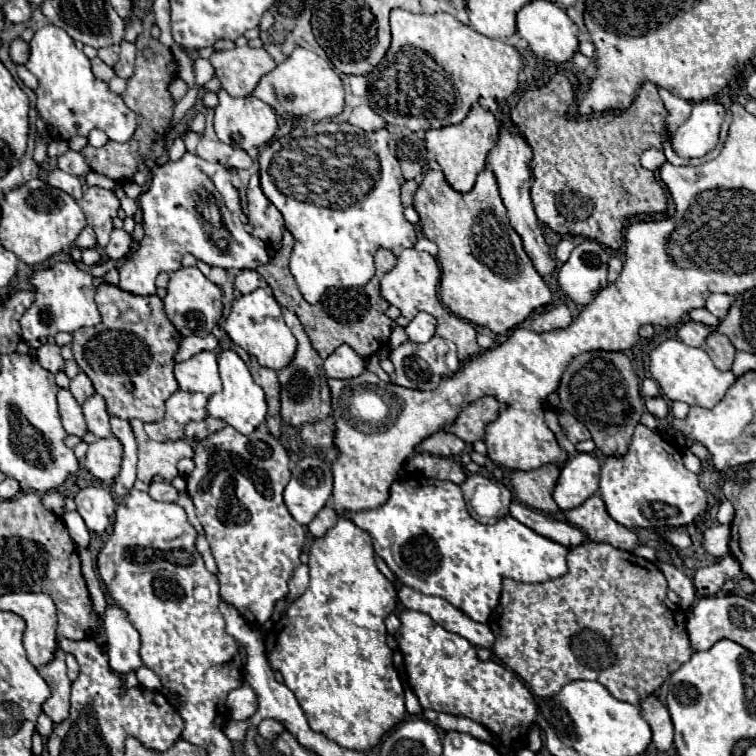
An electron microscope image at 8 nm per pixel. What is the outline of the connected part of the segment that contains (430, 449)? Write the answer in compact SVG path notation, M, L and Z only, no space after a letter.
M438 431L436 435L430 435L428 439L424 439L420 443L420 449L424 453L430 455L438 455L438 457L456 457L464 451L466 443L456 439L456 435L448 433L448 431Z

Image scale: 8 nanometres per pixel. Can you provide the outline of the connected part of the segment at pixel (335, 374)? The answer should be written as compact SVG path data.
M340 345L326 361L324 361L326 375L332 379L352 379L358 377L366 367L364 359L348 345Z

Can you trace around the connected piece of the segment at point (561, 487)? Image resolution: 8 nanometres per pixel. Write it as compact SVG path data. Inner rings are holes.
M578 453L560 469L560 479L554 489L554 501L562 511L580 507L598 491L600 463L590 453Z

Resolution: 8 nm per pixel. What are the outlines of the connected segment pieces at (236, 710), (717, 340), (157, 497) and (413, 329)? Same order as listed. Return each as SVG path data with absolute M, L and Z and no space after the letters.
M242 679L242 685L238 689L232 689L228 693L226 707L230 711L230 717L236 721L246 721L256 713L256 709L258 709L256 693L252 691L252 687L248 685L246 679Z
M712 331L708 335L708 339L704 341L702 349L710 355L710 359L714 361L714 365L720 369L720 371L728 371L734 363L734 355L736 355L736 349L734 345L730 343L730 339L718 331Z
M151 482L148 493L154 501L168 501L168 503L176 501L178 497L178 491L172 485L166 485L165 482Z
M418 313L406 327L408 339L414 343L426 343L428 339L434 337L434 331L436 331L436 319L428 313Z

